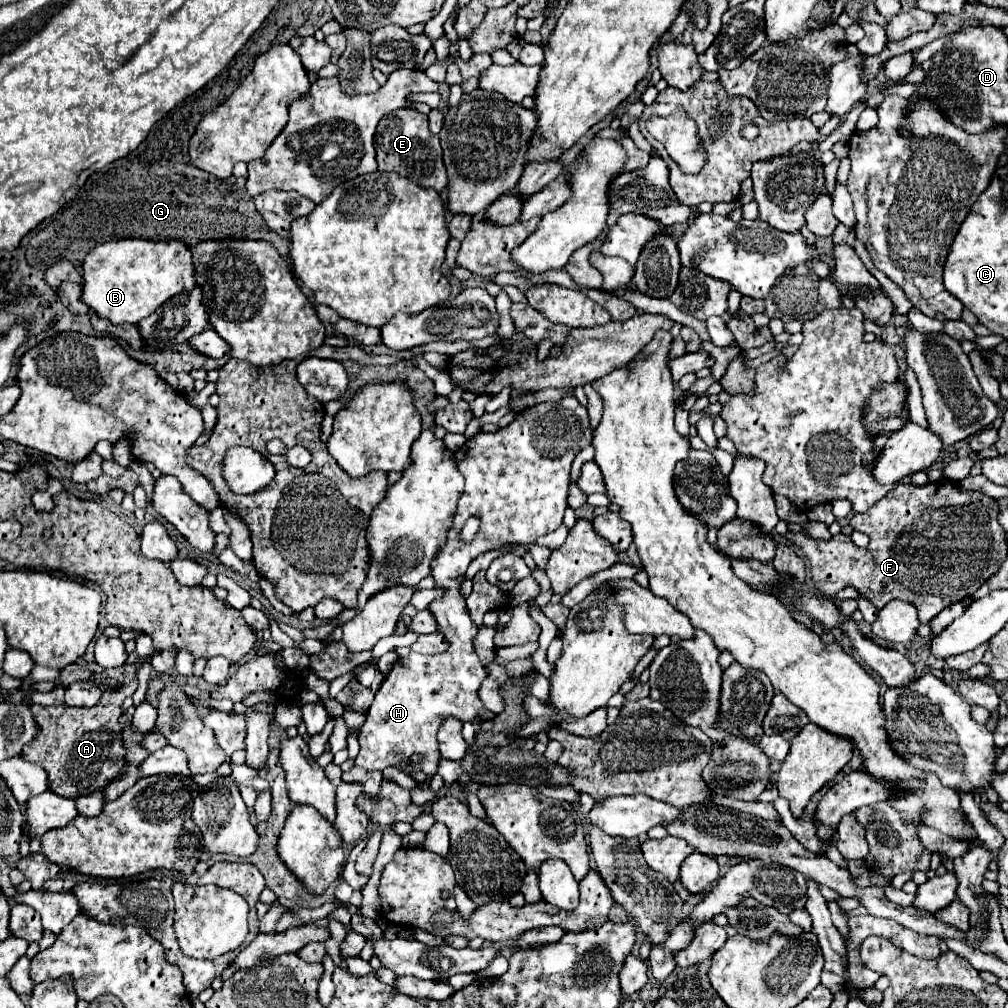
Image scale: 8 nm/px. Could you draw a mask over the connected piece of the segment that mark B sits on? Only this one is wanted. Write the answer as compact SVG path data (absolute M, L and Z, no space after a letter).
M120 239L98 245L88 253L82 263L82 301L100 317L110 319L114 325L138 323L154 313L162 303L194 289L192 253L182 241L144 241Z

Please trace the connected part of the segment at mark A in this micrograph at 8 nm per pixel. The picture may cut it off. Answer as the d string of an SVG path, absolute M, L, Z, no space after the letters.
M137 678L123 684L116 693L104 693L96 707L38 707L36 719L40 725L38 741L24 745L24 759L40 763L48 773L50 791L64 797L90 795L104 789L108 783L122 777L126 763L126 751L122 741L120 709L127 697L132 697L138 688Z

